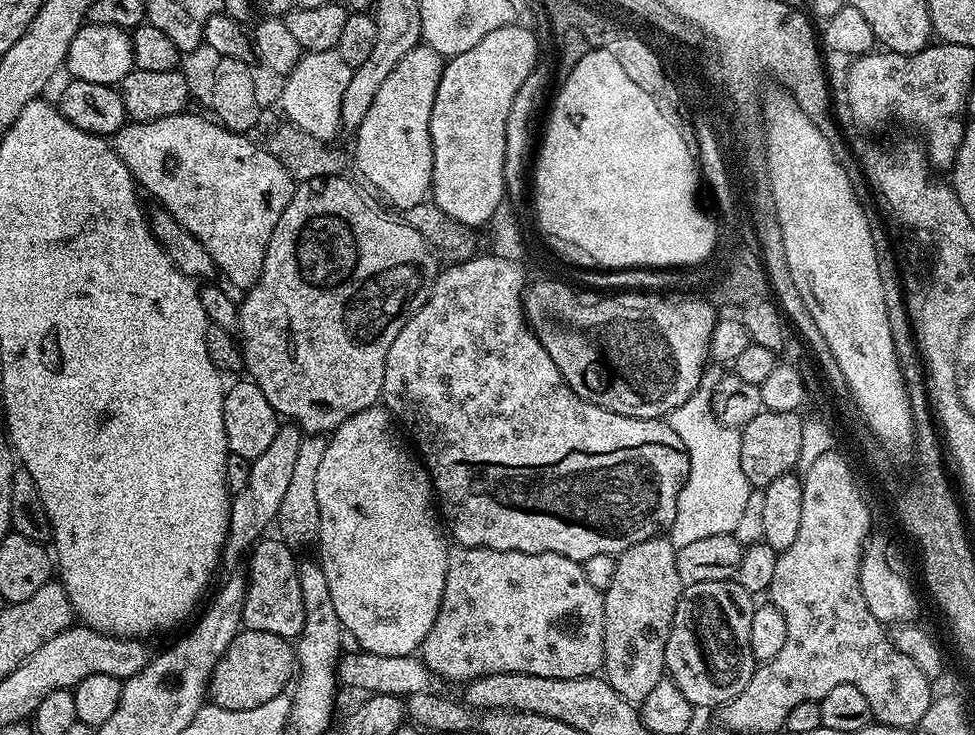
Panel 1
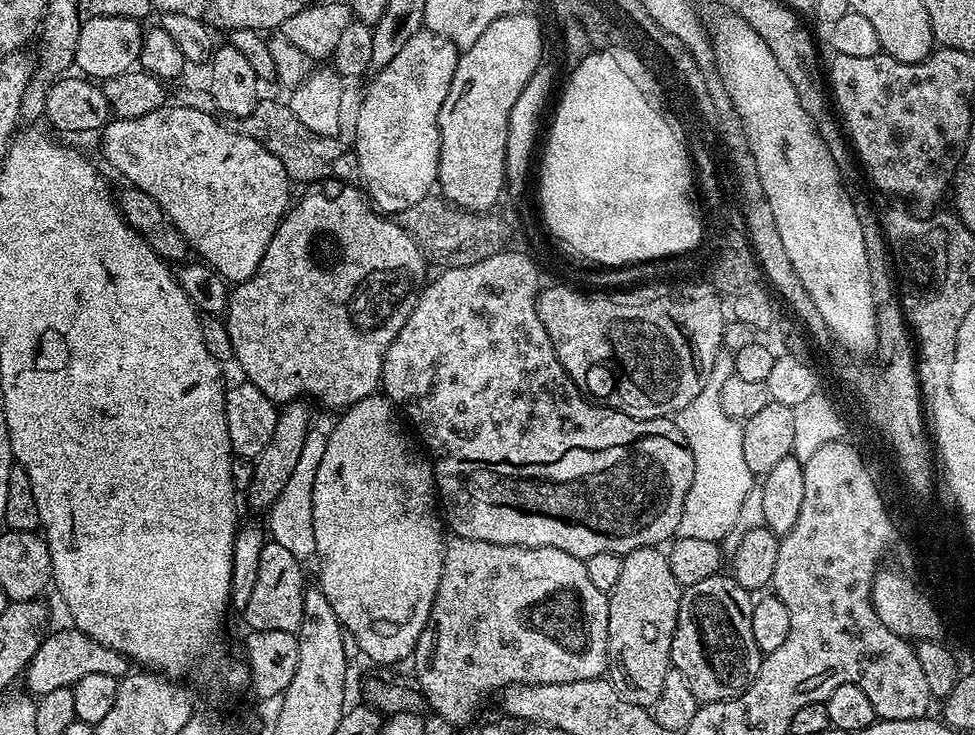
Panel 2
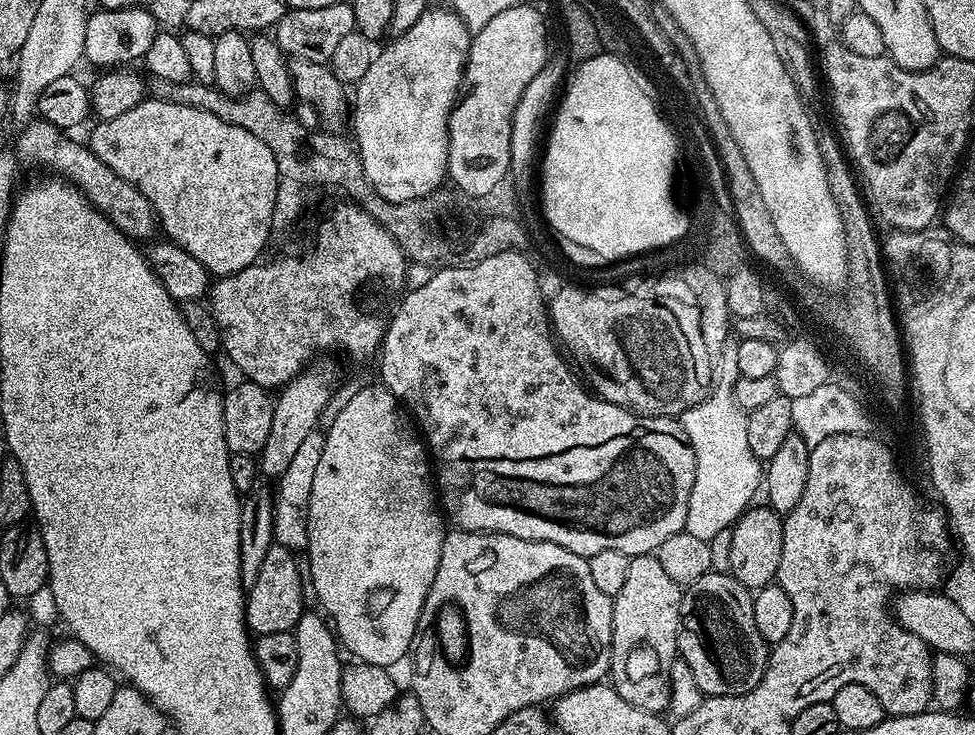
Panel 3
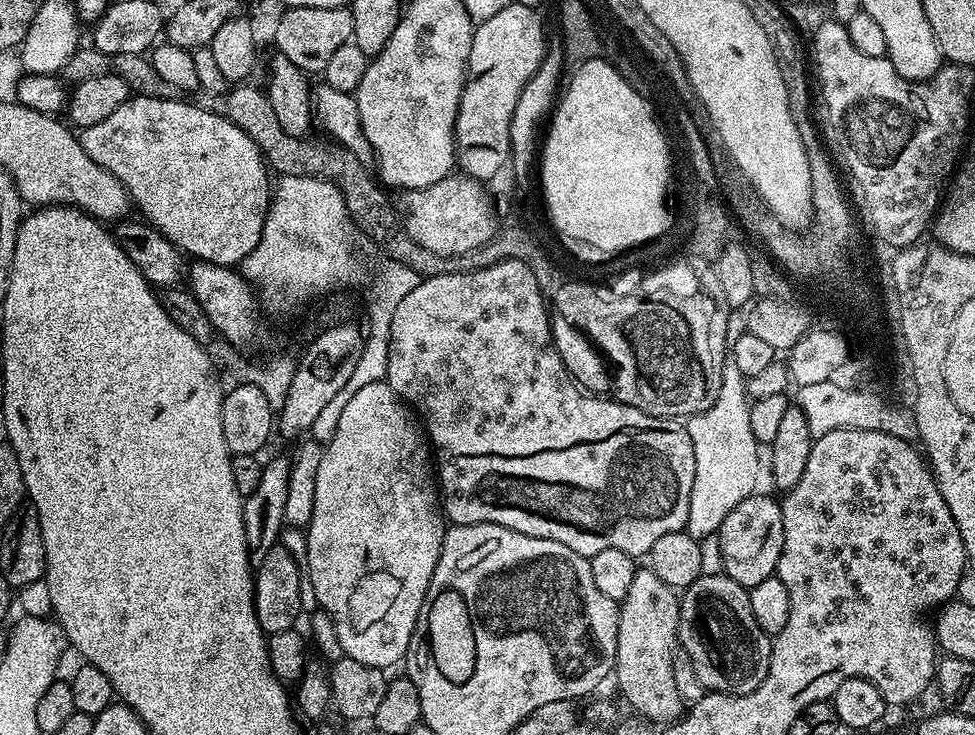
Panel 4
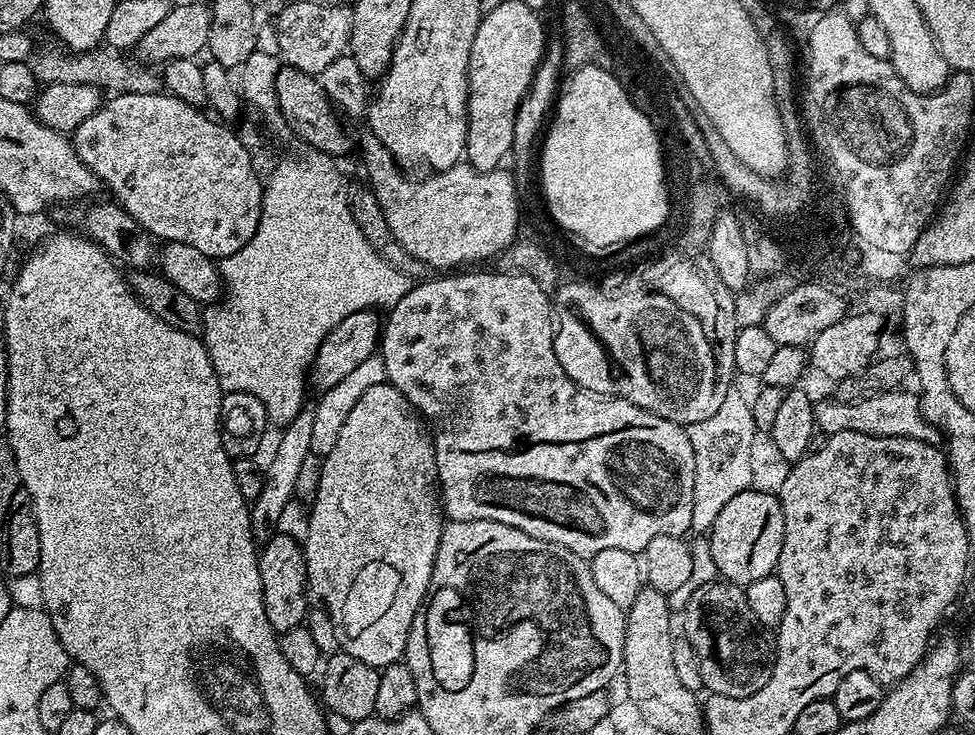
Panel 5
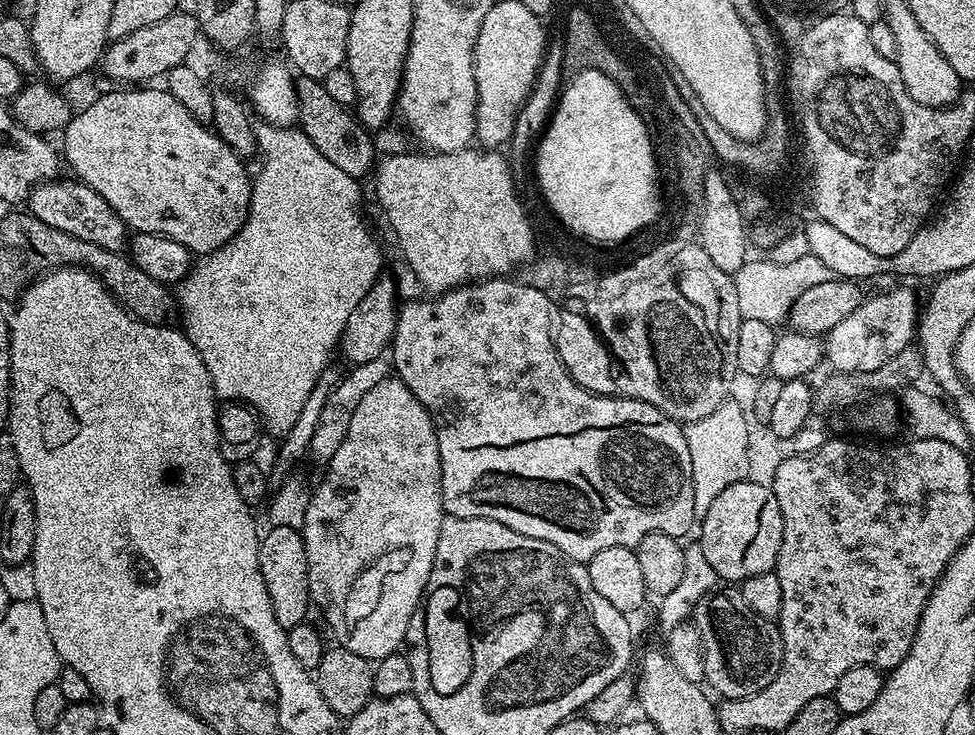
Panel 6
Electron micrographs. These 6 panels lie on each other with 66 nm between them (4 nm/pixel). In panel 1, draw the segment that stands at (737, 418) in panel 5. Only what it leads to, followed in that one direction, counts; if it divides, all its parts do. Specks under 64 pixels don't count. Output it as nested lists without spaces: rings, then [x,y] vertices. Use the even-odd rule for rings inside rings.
[[[705,367],[694,394],[666,417],[666,423],[682,438],[684,449],[688,451],[688,477],[678,494],[676,517],[670,529],[670,539],[676,549],[702,538],[735,533],[748,512],[748,499],[754,495],[746,474],[742,474],[740,432],[718,422],[712,412],[712,391],[718,386],[721,375],[719,367]]]

